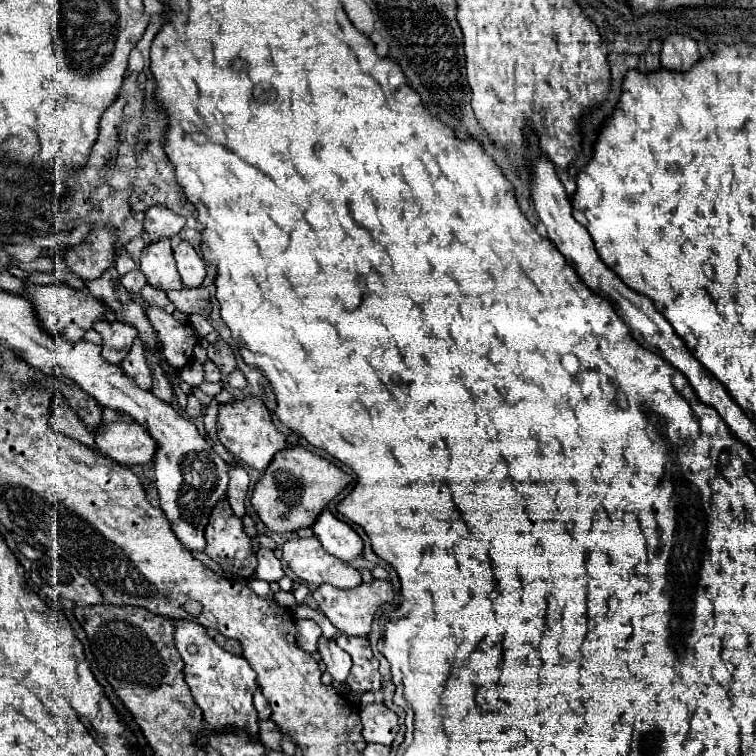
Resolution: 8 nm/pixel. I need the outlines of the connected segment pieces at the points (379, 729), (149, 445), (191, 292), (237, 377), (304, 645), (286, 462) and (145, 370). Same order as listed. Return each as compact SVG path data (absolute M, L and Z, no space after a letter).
M383 703L361 705L361 723L363 723L363 739L367 743L391 745L399 729L397 715Z
M109 423L95 433L97 449L121 465L143 465L153 459L155 441L139 423Z
M183 287L179 291L167 291L167 297L175 305L175 309L185 315L191 315L191 313L209 315L209 311L211 311L209 291L205 287L197 287L197 289Z
M235 369L235 371L231 371L231 373L227 375L225 383L229 383L229 385L231 385L231 387L235 387L235 389L245 389L249 381L247 381L247 377L243 375L243 371L241 371L241 369Z
M305 619L297 621L296 628L301 629L301 645L299 647L307 653L315 653L317 641L321 637L321 627L313 619Z
M303 445L279 451L271 465L257 481L251 505L267 529L277 533L293 533L301 527L311 527L325 505L351 483L351 477L327 459L311 453Z
M133 347L131 353L121 361L119 365L123 369L123 373L127 377L131 377L139 387L143 389L151 389L151 373L149 373L149 367L143 359L143 349L139 347Z

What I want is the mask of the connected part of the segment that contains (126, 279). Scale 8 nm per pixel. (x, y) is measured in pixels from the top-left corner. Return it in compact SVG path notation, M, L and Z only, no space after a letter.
M129 271L127 275L121 277L121 283L125 285L127 291L139 291L147 281L145 281L145 277L141 275L141 271Z

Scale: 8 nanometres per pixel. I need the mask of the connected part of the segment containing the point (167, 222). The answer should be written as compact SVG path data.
M153 205L145 213L145 229L151 237L151 241L159 241L163 237L173 237L179 235L179 231L185 227L185 217L173 213L171 209L163 205Z

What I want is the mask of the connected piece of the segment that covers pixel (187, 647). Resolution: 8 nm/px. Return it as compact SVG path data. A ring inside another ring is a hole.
M177 621L175 645L185 661L185 681L191 687L195 703L201 707L205 723L211 729L223 731L225 727L235 727L247 731L249 737L257 737L259 719L253 707L253 693L257 691L257 673L241 655L233 655L219 647L209 635L207 629L191 623Z

